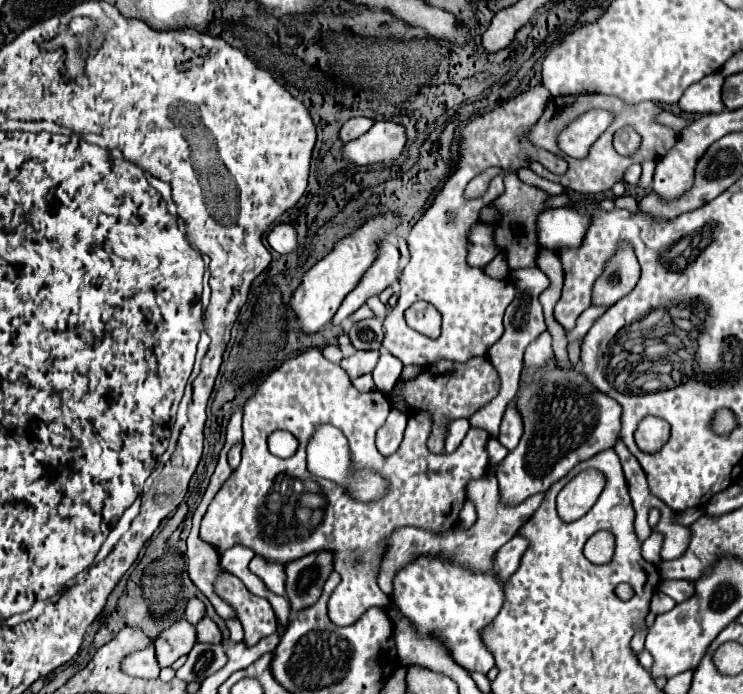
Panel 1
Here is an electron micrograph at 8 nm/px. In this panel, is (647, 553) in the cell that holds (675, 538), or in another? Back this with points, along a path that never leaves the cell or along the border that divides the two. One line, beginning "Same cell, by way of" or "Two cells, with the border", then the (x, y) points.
Two cells, with the border (655, 531), (661, 532), (665, 536), (665, 540), (661, 551), (661, 557), (663, 558), (663, 560)

